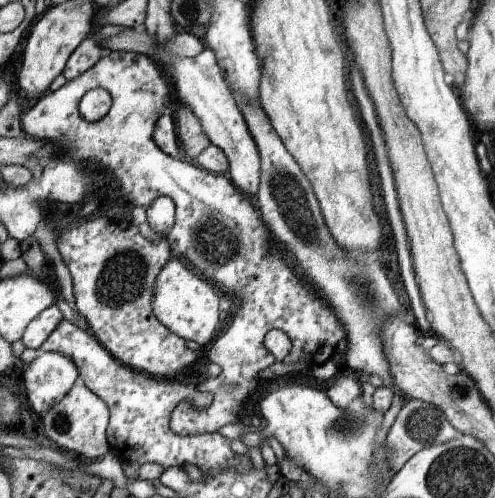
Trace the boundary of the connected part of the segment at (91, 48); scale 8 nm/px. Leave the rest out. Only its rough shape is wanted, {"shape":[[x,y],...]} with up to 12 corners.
{"shape":[[86,37],[69,56],[67,80],[92,68],[106,50]]}

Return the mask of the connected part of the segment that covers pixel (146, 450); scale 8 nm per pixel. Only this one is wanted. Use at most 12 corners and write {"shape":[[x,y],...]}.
{"shape":[[65,318],[40,350],[70,357],[108,405],[121,462],[194,464],[210,477],[253,468],[219,433],[178,436],[196,380],[136,372]]}

